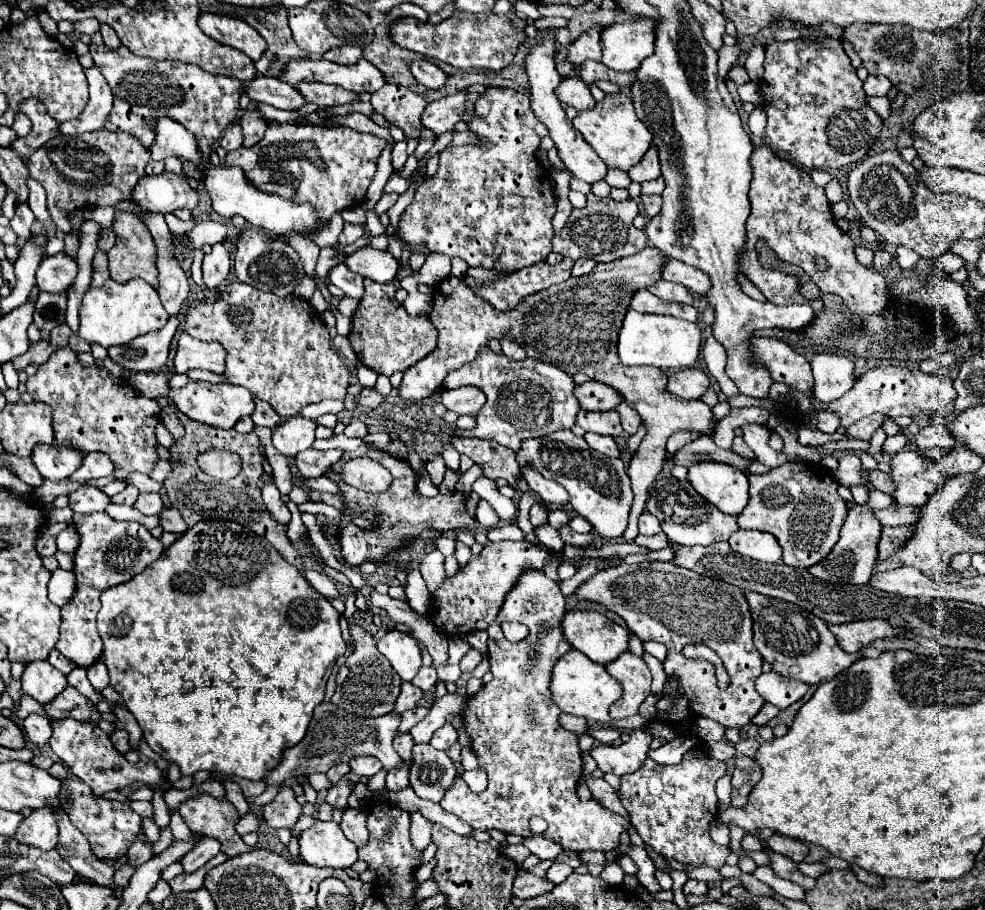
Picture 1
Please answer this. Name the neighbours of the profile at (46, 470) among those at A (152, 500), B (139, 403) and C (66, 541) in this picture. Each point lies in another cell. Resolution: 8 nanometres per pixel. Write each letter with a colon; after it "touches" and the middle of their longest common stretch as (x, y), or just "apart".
A: apart
B: touches (70, 446)
C: apart

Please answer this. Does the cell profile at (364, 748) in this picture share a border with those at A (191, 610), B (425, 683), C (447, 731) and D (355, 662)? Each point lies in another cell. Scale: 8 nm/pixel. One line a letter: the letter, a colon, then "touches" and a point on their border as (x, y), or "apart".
A: touches (297, 742)
B: apart
C: apart
D: touches (358, 715)

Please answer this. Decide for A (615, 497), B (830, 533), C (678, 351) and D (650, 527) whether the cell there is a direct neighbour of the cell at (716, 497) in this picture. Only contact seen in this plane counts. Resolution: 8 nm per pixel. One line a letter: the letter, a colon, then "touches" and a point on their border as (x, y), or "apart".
A: apart
B: touches (748, 495)
C: apart
D: apart

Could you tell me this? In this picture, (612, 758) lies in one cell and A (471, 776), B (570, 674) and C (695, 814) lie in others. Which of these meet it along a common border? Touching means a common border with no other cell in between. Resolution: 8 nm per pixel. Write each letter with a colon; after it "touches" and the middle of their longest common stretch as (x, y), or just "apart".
A: apart
B: touches (637, 728)
C: touches (636, 769)

